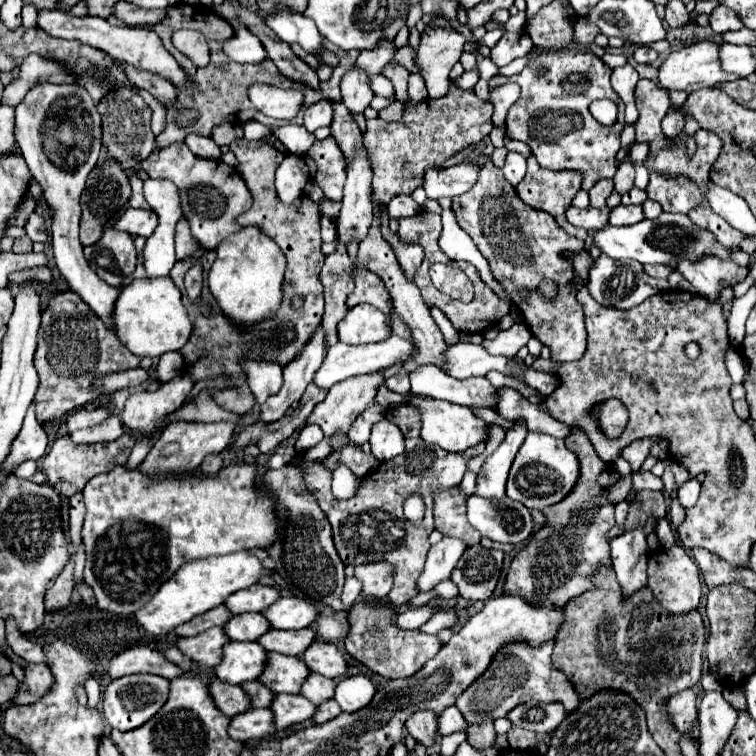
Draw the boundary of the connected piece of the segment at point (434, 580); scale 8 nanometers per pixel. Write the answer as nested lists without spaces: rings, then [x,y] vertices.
[[[442,538],[438,544],[430,548],[426,558],[426,568],[418,578],[418,590],[428,592],[432,590],[440,580],[450,578],[450,572],[454,570],[458,558],[464,554],[468,544],[462,538]]]

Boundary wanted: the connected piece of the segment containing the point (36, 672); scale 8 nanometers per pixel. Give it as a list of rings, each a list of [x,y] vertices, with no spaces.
[[[30,664],[24,668],[26,680],[20,684],[20,694],[16,696],[14,704],[34,704],[44,694],[50,692],[54,678],[46,664]]]

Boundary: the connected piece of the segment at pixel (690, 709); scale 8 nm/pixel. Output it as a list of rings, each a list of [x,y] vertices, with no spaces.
[[[688,688],[682,690],[680,694],[672,694],[672,698],[668,698],[668,718],[670,724],[682,734],[682,732],[692,732],[694,730],[694,720],[696,720],[696,694]]]

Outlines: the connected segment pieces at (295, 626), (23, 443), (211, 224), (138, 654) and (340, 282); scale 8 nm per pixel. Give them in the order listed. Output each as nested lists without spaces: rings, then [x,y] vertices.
[[[284,596],[278,602],[274,602],[264,612],[264,616],[278,630],[300,630],[308,628],[318,618],[318,608],[306,598]]]
[[[32,402],[30,410],[24,418],[24,426],[18,434],[18,440],[12,446],[12,454],[6,458],[2,470],[8,472],[8,470],[16,468],[18,464],[22,464],[24,460],[42,458],[46,452],[46,446],[48,446],[48,436],[46,436],[46,430],[34,418],[34,402]]]
[[[176,142],[164,150],[154,150],[150,158],[142,162],[142,168],[150,174],[150,178],[166,178],[180,186],[184,218],[190,222],[192,236],[206,250],[216,250],[222,238],[238,232],[240,226],[236,218],[252,206],[252,196],[248,194],[248,188],[236,168],[224,164],[222,160],[194,156],[186,144]]]
[[[134,646],[130,650],[124,650],[122,654],[112,658],[110,668],[108,668],[110,678],[120,678],[128,674],[146,674],[146,672],[164,676],[168,680],[184,674],[180,666],[166,660],[162,652],[152,650],[150,646]]]
[[[336,234],[336,244],[338,244],[338,248],[330,256],[326,256],[326,262],[320,272],[320,282],[324,286],[324,298],[326,298],[326,312],[322,318],[326,348],[330,348],[332,344],[338,342],[336,326],[348,312],[348,306],[344,300],[352,292],[350,274],[354,270],[354,262],[350,260],[344,244],[340,244],[338,234]]]

